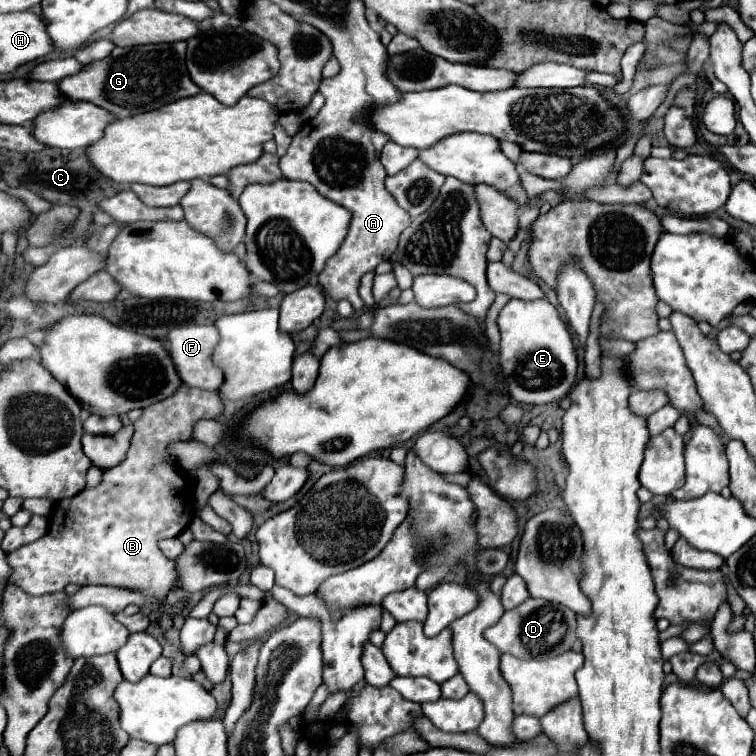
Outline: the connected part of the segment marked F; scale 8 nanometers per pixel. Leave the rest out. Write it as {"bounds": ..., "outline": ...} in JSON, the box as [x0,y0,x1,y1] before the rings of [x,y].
{"bounds":[166,324,222,390],"outline":[[[182,324],[180,328],[172,328],[166,336],[166,350],[172,358],[172,364],[180,376],[180,380],[188,386],[196,386],[202,390],[218,390],[222,384],[222,372],[212,364],[212,350],[218,342],[216,326],[198,326],[198,324]]]}

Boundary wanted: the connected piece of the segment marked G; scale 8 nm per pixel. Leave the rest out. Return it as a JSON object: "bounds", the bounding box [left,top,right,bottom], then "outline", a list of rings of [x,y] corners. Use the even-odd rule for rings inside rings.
{"bounds":[58,42,200,118],"outline":[[[186,42],[172,44],[150,44],[150,46],[134,46],[130,48],[114,48],[110,56],[104,60],[96,60],[84,66],[80,72],[58,82],[60,94],[68,100],[84,100],[92,102],[116,118],[136,116],[154,108],[164,106],[166,102],[174,102],[178,98],[194,96],[200,88],[190,80],[188,70],[184,66]],[[166,82],[168,82],[168,100],[166,100]]]}

